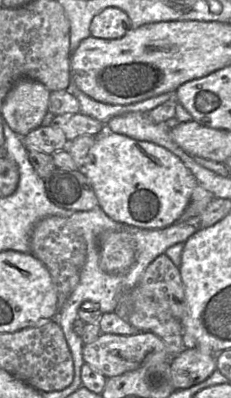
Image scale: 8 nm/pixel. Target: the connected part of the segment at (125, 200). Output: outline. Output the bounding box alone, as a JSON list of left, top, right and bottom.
[78,131,198,229]

